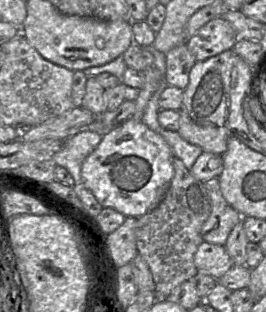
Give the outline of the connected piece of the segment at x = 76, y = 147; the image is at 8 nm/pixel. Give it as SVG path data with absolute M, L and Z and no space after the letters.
M82 130L64 140L63 147L54 154L56 165L68 170L75 184L82 184L82 164L102 140L102 132Z

